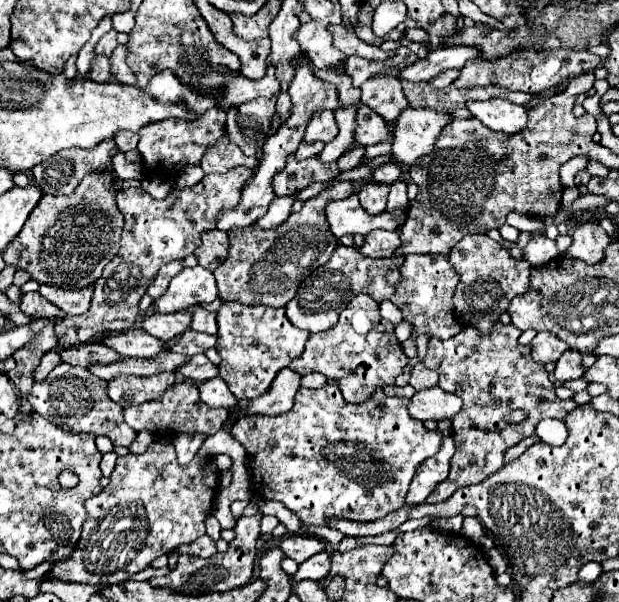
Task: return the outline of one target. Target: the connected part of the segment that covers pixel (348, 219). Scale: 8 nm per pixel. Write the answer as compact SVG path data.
M352 193L348 199L332 201L326 205L326 215L330 229L336 237L342 237L346 233L350 235L368 235L374 229L386 229L396 231L398 225L406 221L408 211L406 209L394 209L384 211L380 215L370 215L358 201L358 195Z

